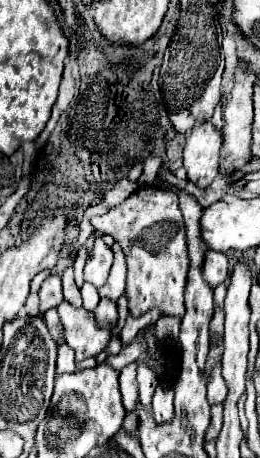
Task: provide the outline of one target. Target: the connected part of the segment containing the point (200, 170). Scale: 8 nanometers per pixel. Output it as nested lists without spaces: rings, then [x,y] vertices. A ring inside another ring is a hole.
[[[198,122],[190,134],[186,134],[184,146],[184,168],[188,180],[200,190],[206,188],[218,174],[218,150],[222,138],[216,128],[208,122]]]

